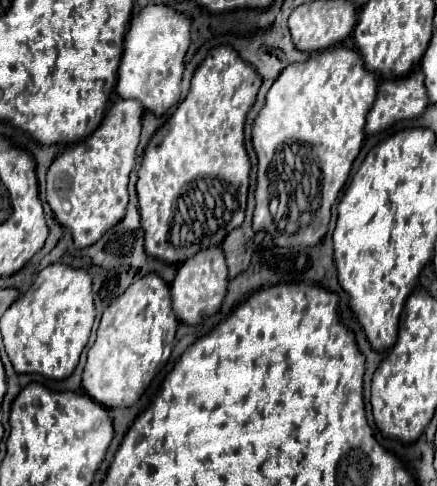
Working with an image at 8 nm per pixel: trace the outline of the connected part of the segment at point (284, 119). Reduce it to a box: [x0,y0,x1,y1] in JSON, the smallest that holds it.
[253,44,377,246]

